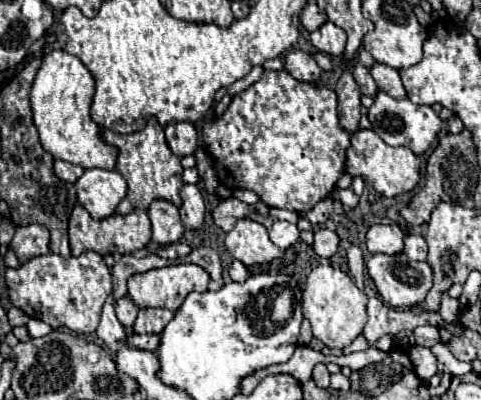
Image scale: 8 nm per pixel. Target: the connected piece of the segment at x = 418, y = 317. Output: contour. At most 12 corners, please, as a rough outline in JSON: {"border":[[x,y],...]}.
{"border":[[380,298],[368,300],[362,330],[370,344],[416,326],[448,328],[464,334],[460,320],[446,322],[440,312],[388,308]]}

